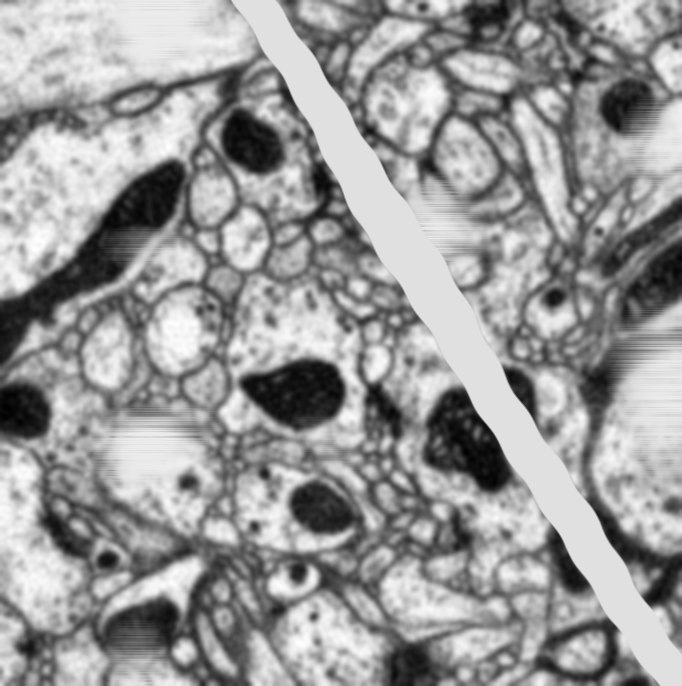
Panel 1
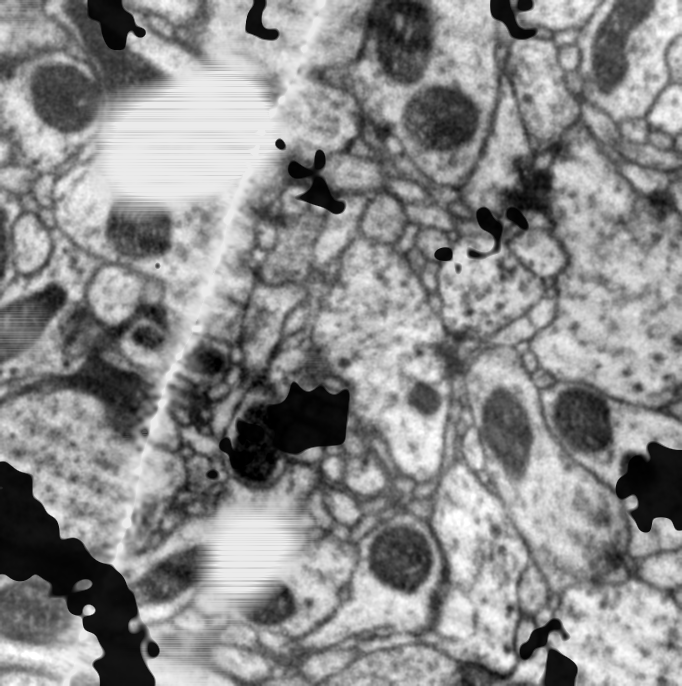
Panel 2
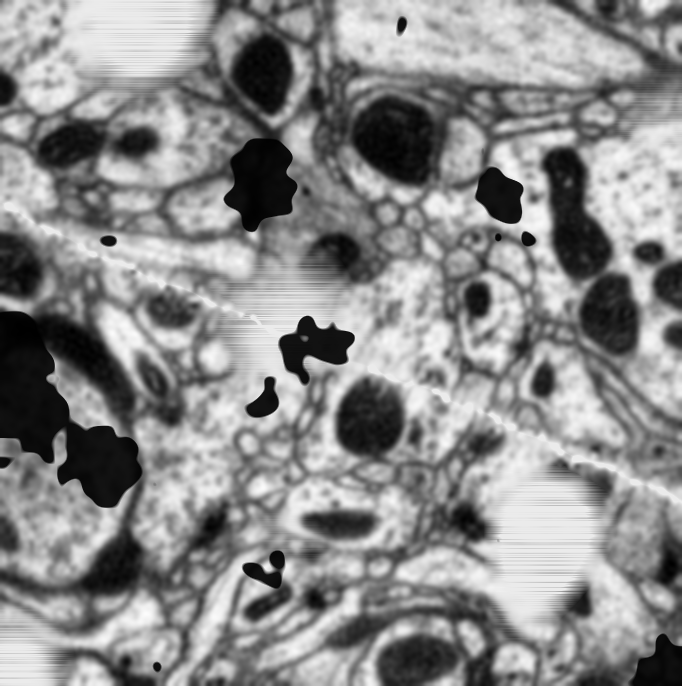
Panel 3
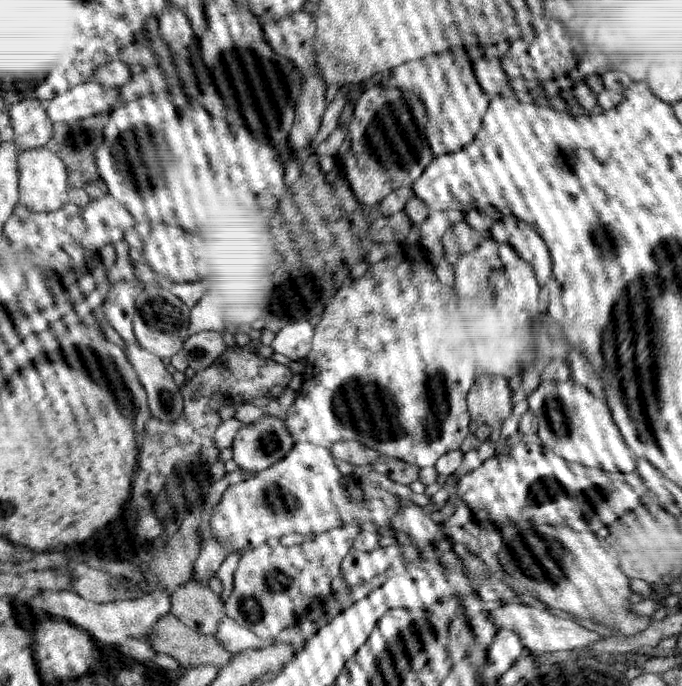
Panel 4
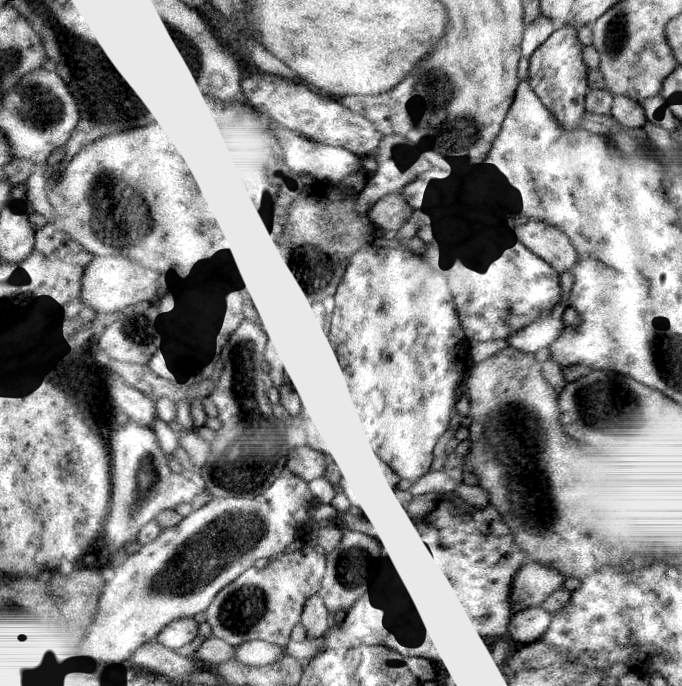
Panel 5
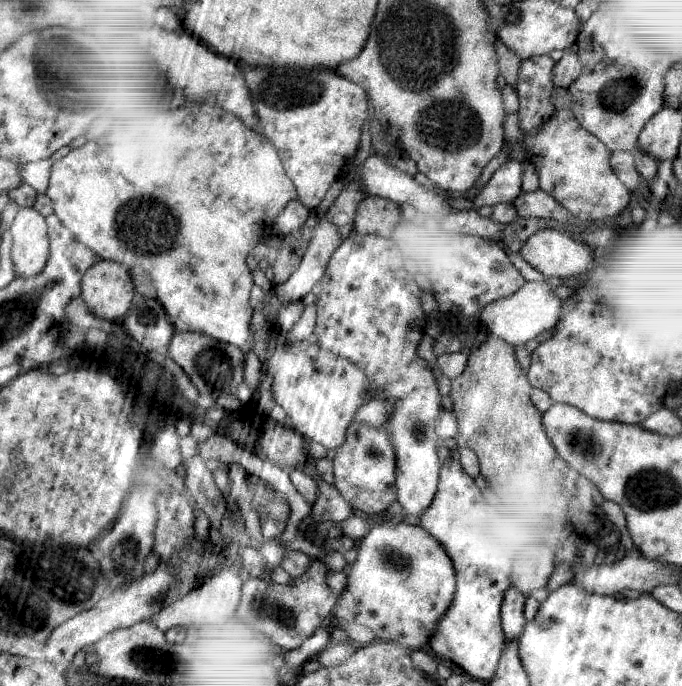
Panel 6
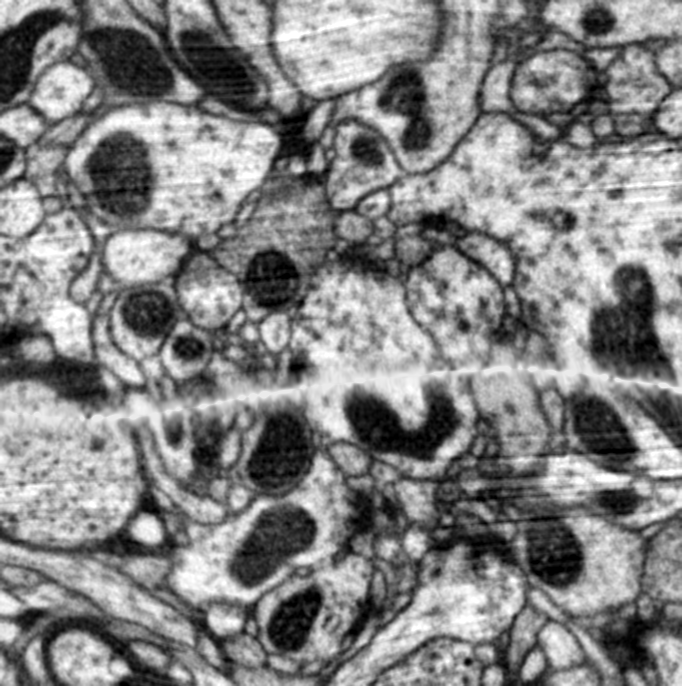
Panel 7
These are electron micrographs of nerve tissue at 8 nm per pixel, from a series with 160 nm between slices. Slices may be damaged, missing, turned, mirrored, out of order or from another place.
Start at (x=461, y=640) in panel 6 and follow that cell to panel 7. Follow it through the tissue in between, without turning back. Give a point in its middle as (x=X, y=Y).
(x=464, y=592)

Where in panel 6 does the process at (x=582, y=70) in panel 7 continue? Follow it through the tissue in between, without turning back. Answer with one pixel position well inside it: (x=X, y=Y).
(x=533, y=84)

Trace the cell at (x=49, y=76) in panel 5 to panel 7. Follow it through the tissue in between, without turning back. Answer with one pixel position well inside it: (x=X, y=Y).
(x=61, y=91)

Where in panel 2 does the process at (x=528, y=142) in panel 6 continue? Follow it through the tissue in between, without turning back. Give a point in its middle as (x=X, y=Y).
(x=644, y=308)

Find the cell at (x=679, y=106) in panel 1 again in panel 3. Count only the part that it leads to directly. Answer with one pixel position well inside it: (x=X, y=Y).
(x=25, y=184)

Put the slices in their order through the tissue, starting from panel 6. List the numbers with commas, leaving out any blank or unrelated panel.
6, 2, 5, 7, 4, 3, 1

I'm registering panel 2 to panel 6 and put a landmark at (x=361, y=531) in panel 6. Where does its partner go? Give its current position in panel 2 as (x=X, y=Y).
(x=371, y=525)

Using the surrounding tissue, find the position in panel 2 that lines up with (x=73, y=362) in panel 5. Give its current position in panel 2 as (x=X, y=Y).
(x=95, y=371)

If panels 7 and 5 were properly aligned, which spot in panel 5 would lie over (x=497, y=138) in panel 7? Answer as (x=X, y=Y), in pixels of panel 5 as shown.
(x=531, y=130)

